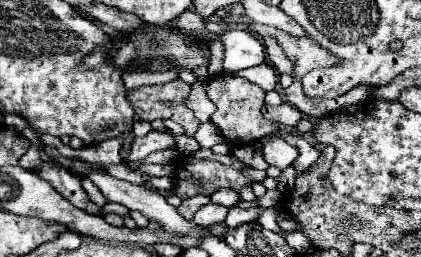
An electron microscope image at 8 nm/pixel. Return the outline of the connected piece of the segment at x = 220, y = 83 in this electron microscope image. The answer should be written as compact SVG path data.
M218 75L212 77L206 93L210 97L210 101L216 105L216 111L212 115L212 123L220 129L220 133L232 141L234 145L246 145L246 143L254 143L264 139L266 135L276 135L282 133L282 125L276 125L274 121L268 121L262 115L262 105L264 105L264 89L258 87L256 83L250 83L244 77L230 77L230 75Z

